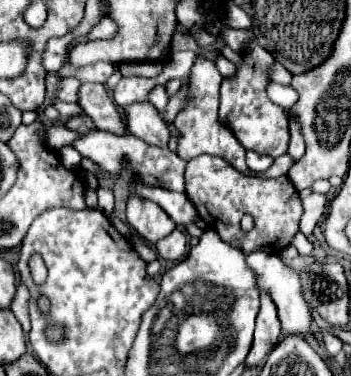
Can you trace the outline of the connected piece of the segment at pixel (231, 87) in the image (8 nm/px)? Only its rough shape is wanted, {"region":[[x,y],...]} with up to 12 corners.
{"region":[[255,41],[221,83],[219,117],[245,149],[287,153],[287,111],[265,93]]}

